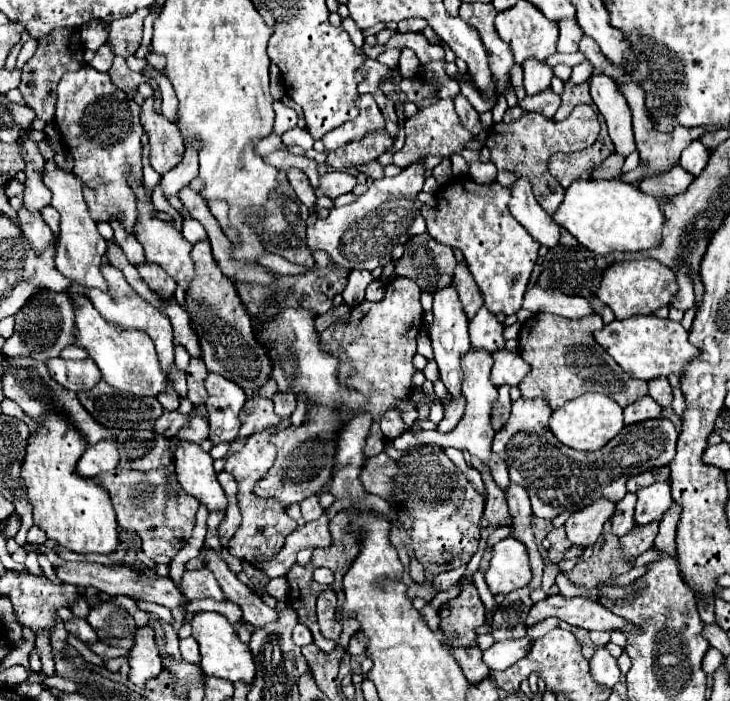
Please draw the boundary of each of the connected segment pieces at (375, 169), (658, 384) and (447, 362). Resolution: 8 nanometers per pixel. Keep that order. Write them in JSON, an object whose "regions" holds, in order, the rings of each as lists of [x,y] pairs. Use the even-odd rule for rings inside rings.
{"regions":[[[[369,161],[365,165],[359,165],[357,167],[361,173],[373,177],[373,179],[381,179],[383,177],[383,165],[379,165],[379,161]]],[[[657,377],[657,379],[651,379],[649,381],[649,395],[657,401],[657,405],[661,407],[669,407],[671,401],[673,401],[673,395],[671,395],[671,385],[665,377]]],[[[445,287],[433,293],[433,325],[431,325],[431,343],[433,343],[433,355],[439,367],[439,377],[445,383],[447,391],[457,397],[461,393],[461,383],[463,383],[463,371],[461,371],[461,357],[469,351],[469,333],[467,325],[469,319],[465,317],[465,309],[461,309],[461,301],[457,301],[457,289]]]]}

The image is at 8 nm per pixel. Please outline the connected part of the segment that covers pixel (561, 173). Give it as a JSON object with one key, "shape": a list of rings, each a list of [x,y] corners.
{"shape":[[[599,115],[599,121],[601,121],[601,133],[591,147],[587,147],[585,151],[579,151],[579,153],[551,157],[549,171],[561,183],[561,187],[569,187],[577,179],[589,179],[591,171],[613,153],[615,147],[607,135],[607,125],[601,115]]]}

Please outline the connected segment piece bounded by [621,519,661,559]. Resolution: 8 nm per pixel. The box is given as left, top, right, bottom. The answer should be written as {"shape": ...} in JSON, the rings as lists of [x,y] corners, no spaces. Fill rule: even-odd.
{"shape":[[[653,521],[649,525],[637,525],[633,527],[633,531],[625,533],[625,537],[621,537],[621,549],[625,553],[625,559],[629,557],[637,557],[641,553],[645,553],[647,549],[653,547],[653,539],[657,535],[657,529],[659,529],[659,521]]]}

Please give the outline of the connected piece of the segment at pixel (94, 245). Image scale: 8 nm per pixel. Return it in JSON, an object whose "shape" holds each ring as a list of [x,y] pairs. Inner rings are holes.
{"shape":[[[53,159],[45,161],[43,165],[43,183],[49,187],[53,193],[51,205],[59,211],[61,215],[61,231],[59,231],[59,247],[57,247],[57,257],[55,265],[57,269],[71,279],[71,289],[79,295],[83,295],[85,287],[97,287],[97,289],[107,289],[107,283],[99,271],[101,267],[101,257],[107,251],[107,241],[99,235],[95,221],[89,215],[87,203],[83,199],[83,185],[77,175],[71,171],[61,169]]]}

